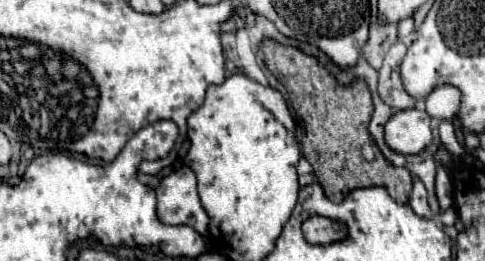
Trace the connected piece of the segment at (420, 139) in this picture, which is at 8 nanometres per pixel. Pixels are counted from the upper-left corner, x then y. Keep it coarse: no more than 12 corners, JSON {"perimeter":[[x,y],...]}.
{"perimeter":[[399,110],[385,142],[399,154],[419,154],[433,140],[431,118]]}

